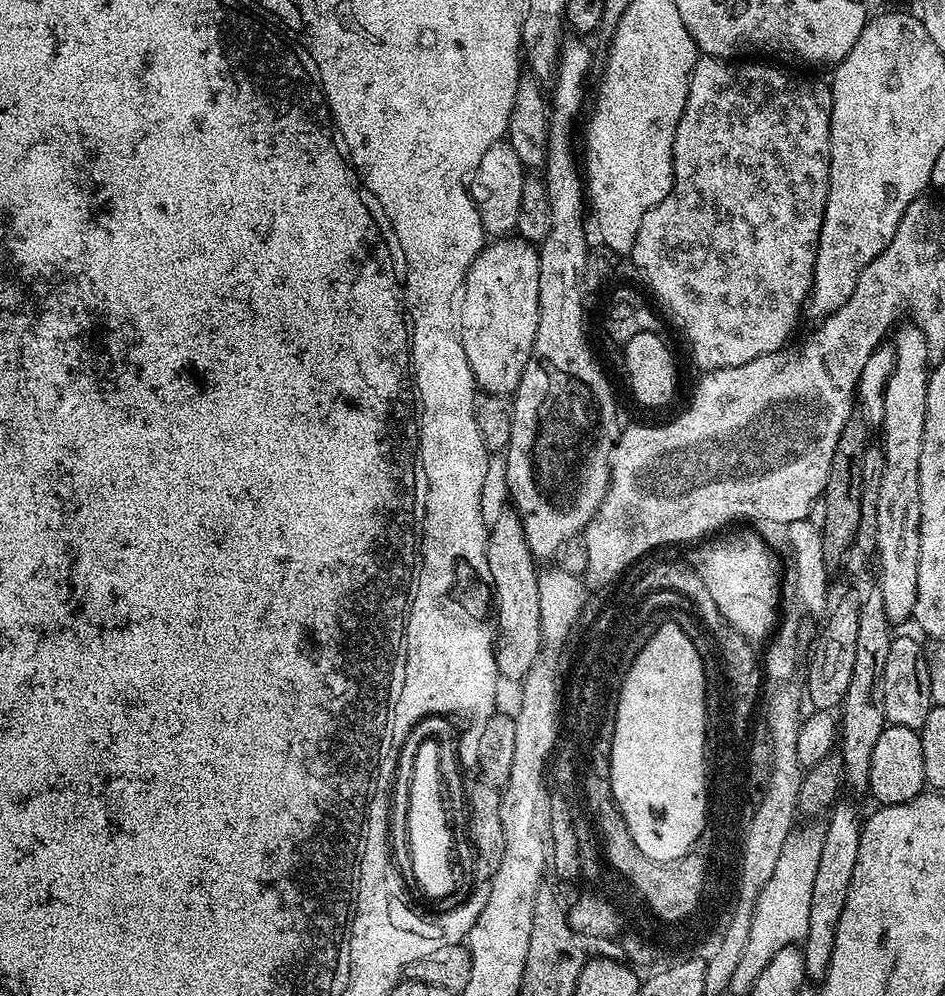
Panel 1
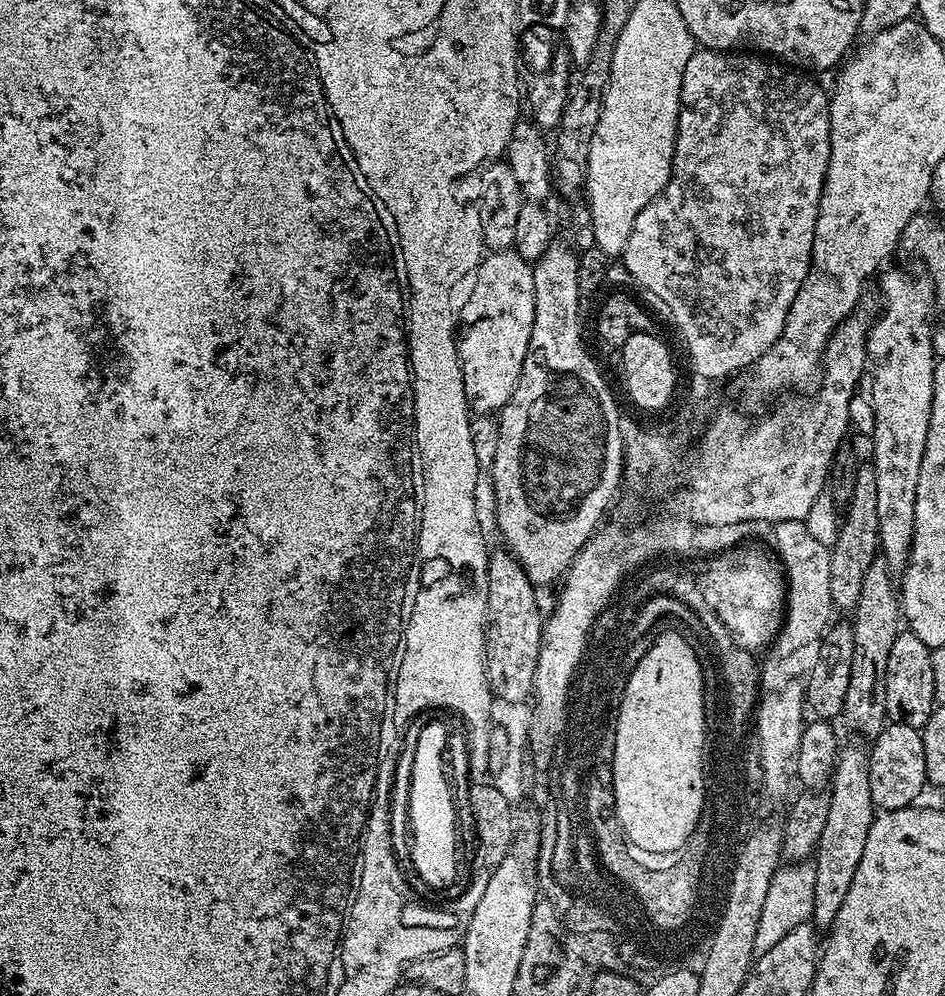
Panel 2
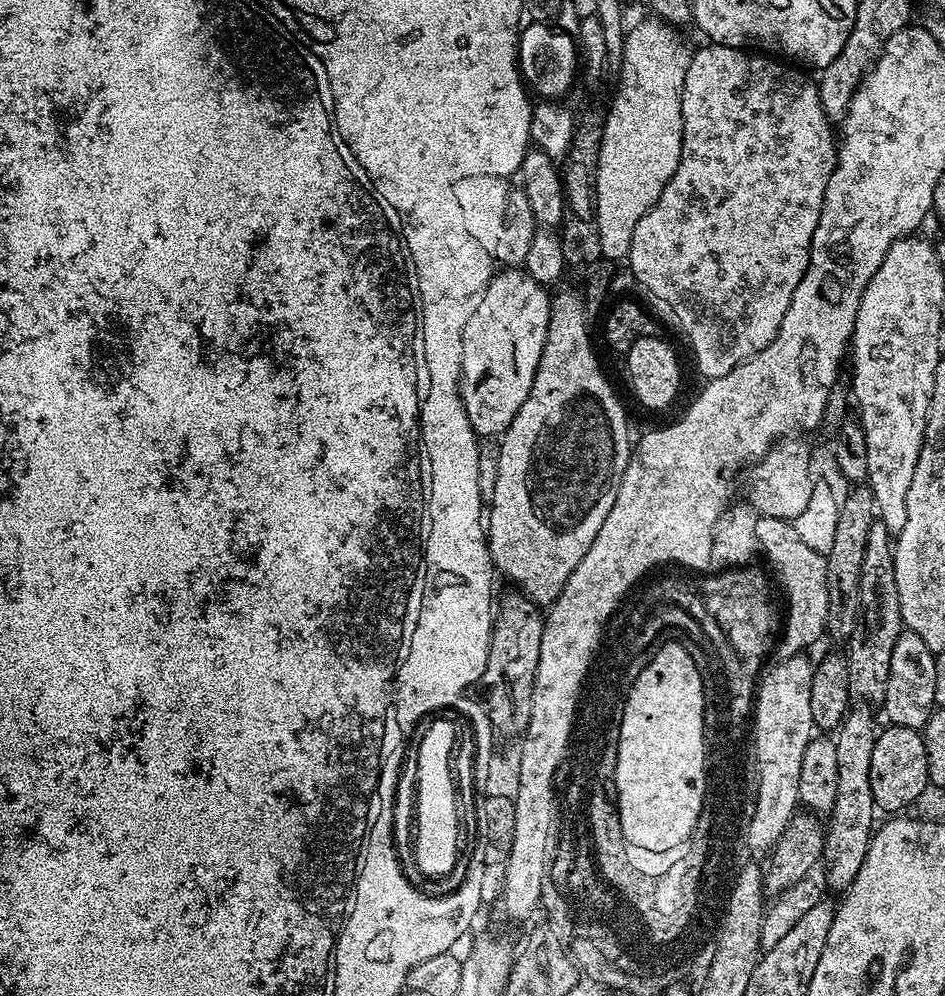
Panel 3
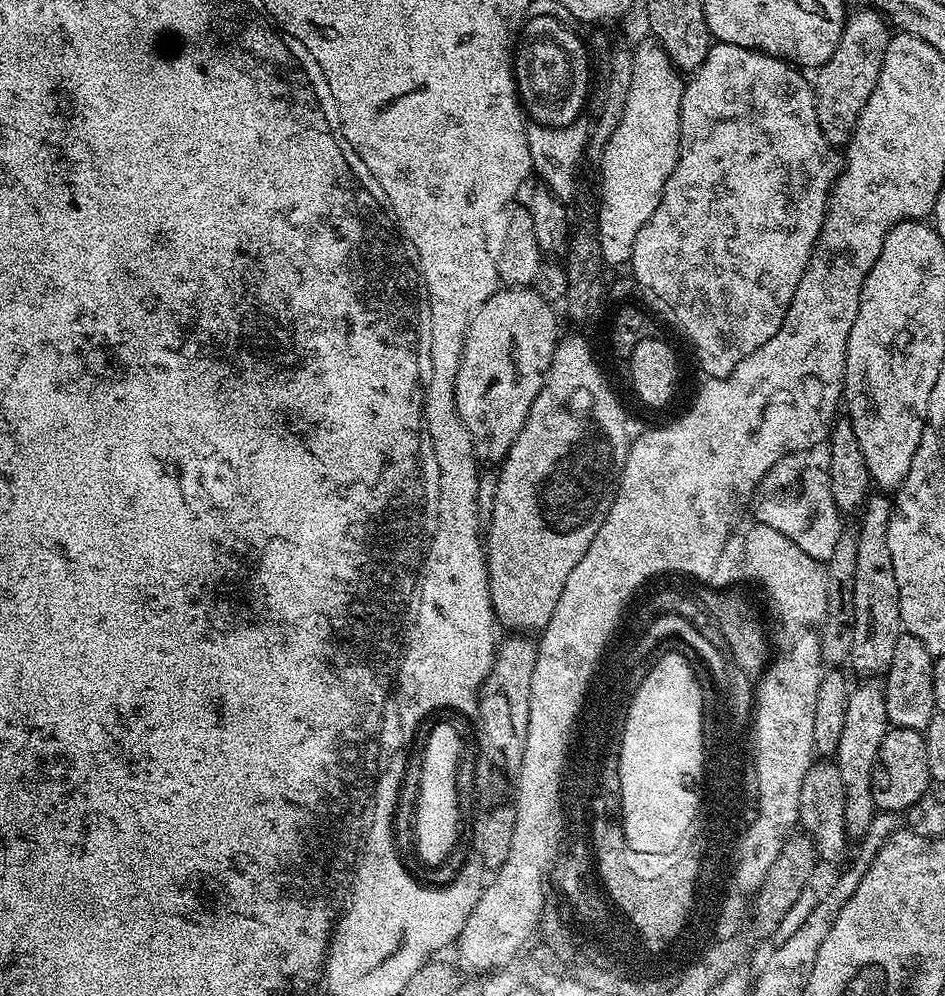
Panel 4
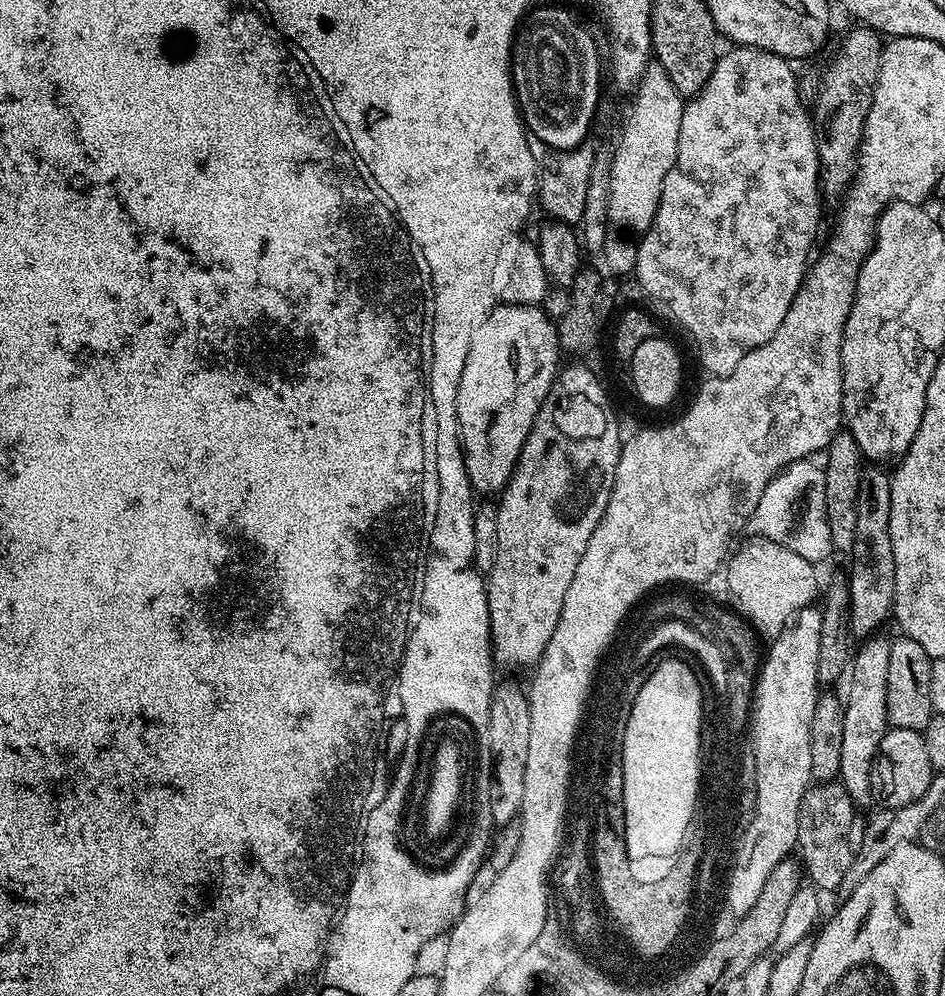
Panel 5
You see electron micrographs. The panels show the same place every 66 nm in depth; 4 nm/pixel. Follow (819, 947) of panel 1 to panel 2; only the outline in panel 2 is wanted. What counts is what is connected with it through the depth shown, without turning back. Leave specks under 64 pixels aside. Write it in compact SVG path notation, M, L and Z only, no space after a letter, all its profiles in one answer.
M841 743L836 753L836 768L832 771L830 814L822 838L814 853L816 873L814 874L814 910L811 923L816 926L831 926L842 910L842 901L850 890L850 882L862 862L862 849L866 847L866 834L870 834L874 805L870 798L870 778L868 777L869 749L860 744Z

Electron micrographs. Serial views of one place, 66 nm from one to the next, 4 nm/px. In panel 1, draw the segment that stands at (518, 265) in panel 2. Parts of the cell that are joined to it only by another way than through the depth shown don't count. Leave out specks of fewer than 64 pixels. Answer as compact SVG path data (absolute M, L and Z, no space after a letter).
M509 234L485 243L468 267L468 277L464 280L462 299L458 304L458 331L462 350L466 350L466 362L470 362L470 370L481 393L494 396L515 393L522 378L522 370L530 358L538 330L539 265L537 245L523 240L519 234Z

